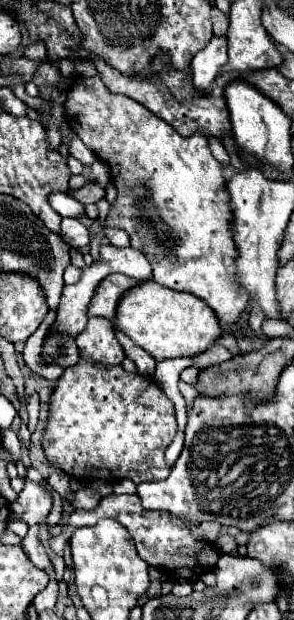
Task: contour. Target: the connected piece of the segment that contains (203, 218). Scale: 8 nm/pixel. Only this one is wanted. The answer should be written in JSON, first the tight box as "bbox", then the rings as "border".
{"bbox":[66,74,248,330],"border":[[[98,74],[84,78],[82,84],[76,84],[72,90],[68,90],[66,122],[76,132],[76,136],[80,136],[80,140],[110,166],[118,198],[106,218],[106,224],[128,232],[130,246],[140,250],[152,264],[154,282],[202,298],[218,316],[222,330],[226,330],[230,324],[236,324],[248,306],[248,294],[244,294],[234,280],[236,246],[230,226],[234,220],[230,194],[226,190],[222,164],[212,156],[208,138],[202,134],[182,138],[172,126],[154,116],[136,100],[110,94]]]}

